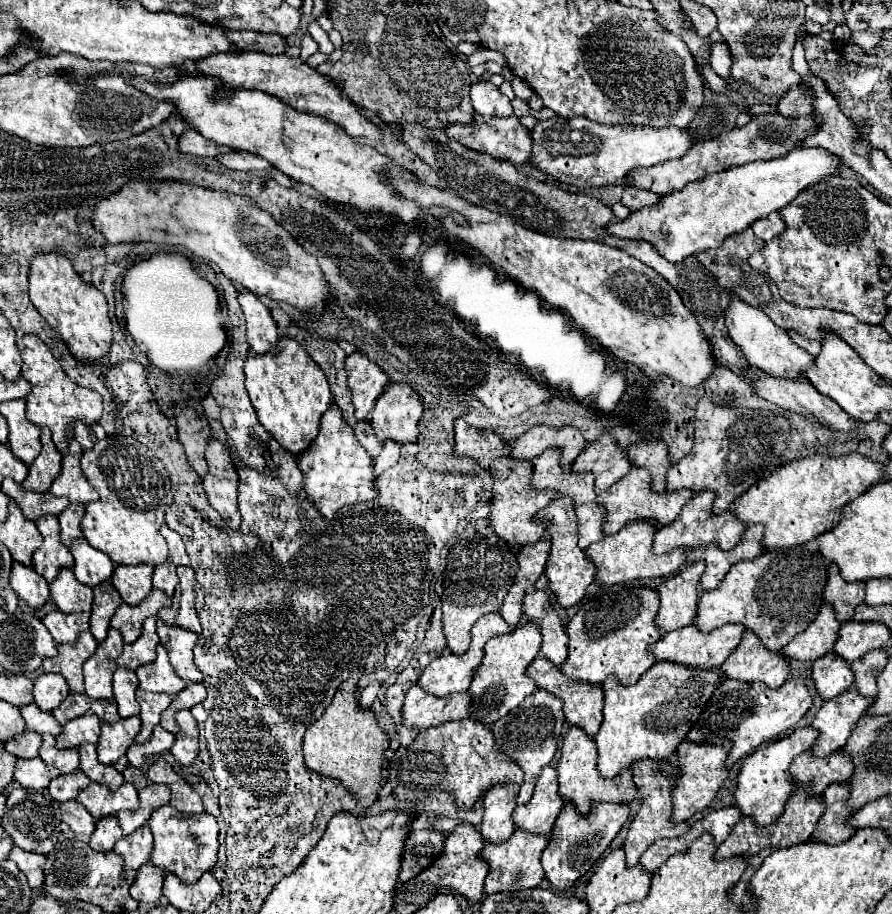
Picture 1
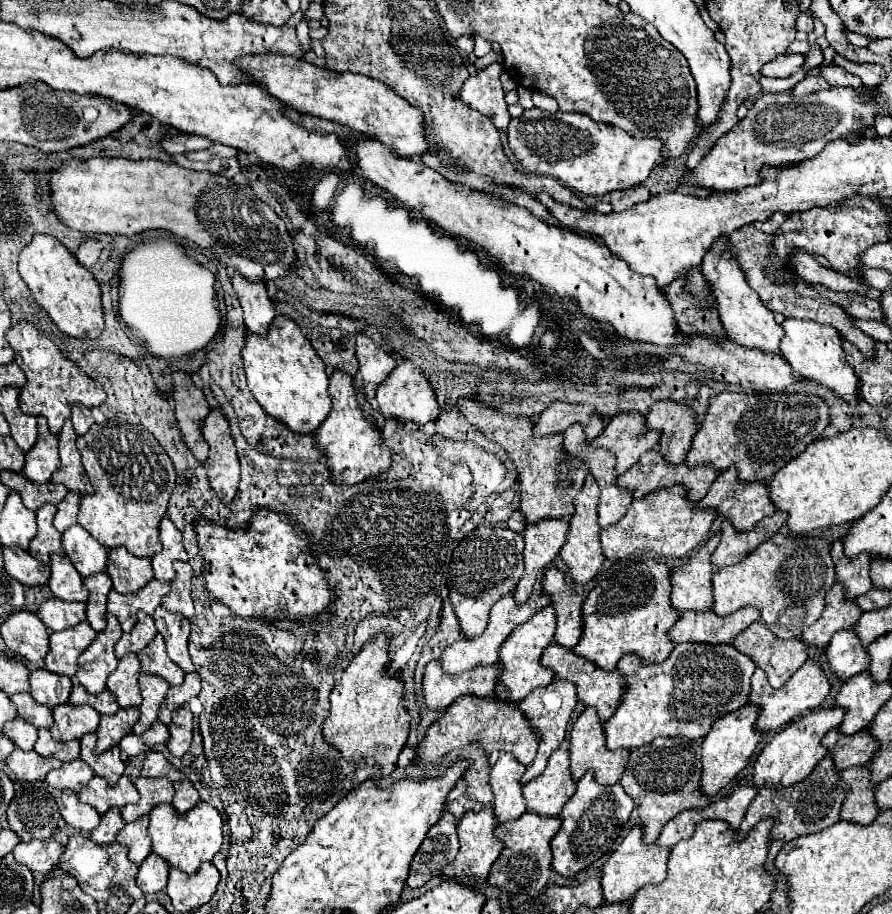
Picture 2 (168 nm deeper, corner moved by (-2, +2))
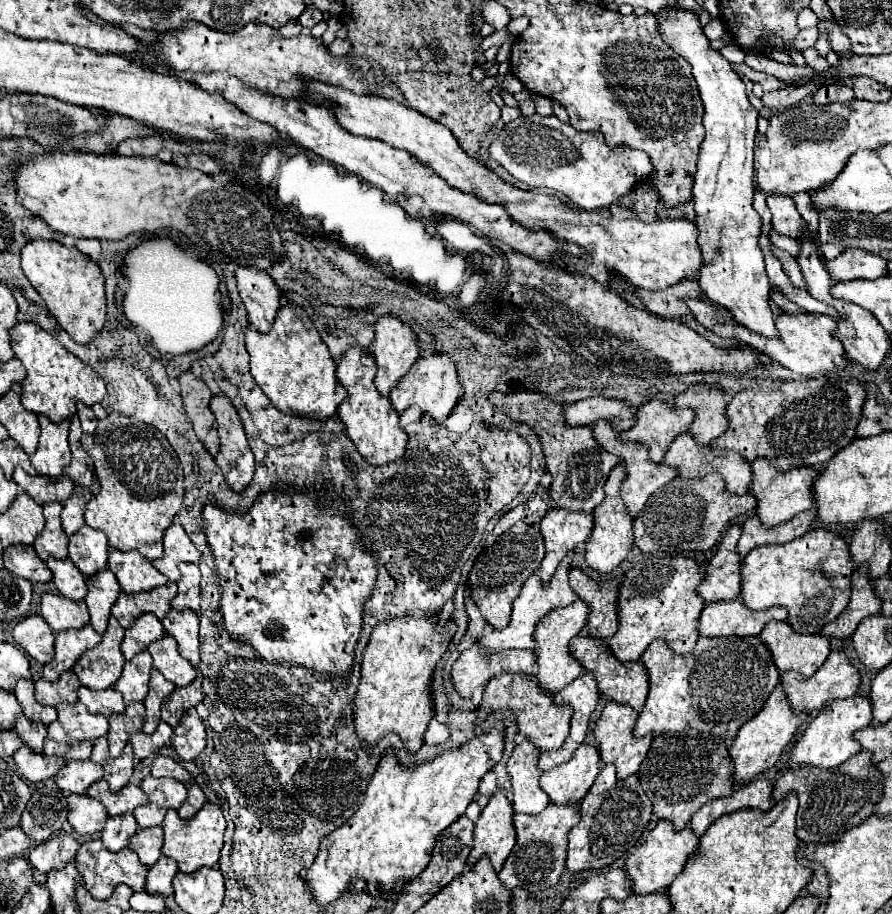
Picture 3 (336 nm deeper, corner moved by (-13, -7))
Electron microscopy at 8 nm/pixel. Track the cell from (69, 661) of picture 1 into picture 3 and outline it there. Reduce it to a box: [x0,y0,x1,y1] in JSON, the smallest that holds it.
[42,624,102,680]

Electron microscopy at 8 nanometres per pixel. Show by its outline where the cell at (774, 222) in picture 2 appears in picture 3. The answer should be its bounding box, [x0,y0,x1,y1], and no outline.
[766,194,804,238]

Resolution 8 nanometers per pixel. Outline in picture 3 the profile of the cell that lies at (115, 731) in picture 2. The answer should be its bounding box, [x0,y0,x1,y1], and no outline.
[106,702,146,756]

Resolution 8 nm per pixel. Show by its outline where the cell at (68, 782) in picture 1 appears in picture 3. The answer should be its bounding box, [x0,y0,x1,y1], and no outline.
[56,760,104,794]

